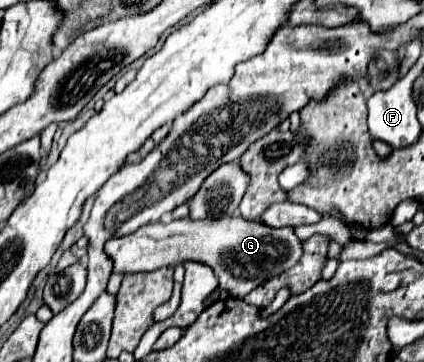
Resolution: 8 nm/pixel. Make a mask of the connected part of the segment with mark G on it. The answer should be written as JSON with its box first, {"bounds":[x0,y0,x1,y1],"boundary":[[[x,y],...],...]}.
{"bounds":[105,217,303,299],"boundary":[[[221,217],[221,219],[201,219],[201,221],[175,219],[171,223],[161,223],[161,221],[149,223],[129,235],[109,239],[105,243],[105,251],[107,251],[107,255],[111,255],[113,273],[121,273],[121,275],[139,273],[139,271],[155,271],[163,265],[177,265],[177,263],[185,263],[185,261],[205,263],[215,271],[221,291],[227,291],[229,297],[237,297],[237,299],[243,299],[249,291],[253,291],[267,279],[291,269],[303,253],[301,241],[297,239],[297,235],[293,233],[291,227],[273,229],[259,221],[247,221],[243,217]]]}

